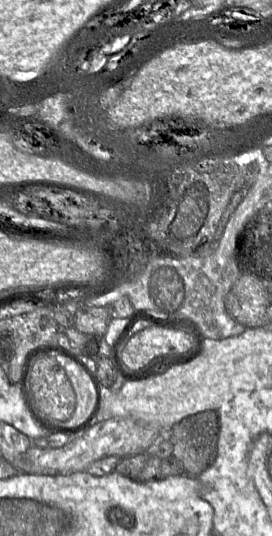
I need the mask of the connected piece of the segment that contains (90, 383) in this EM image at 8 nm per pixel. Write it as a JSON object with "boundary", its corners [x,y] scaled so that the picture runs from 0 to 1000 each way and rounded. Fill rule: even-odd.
{"boundary":[[[213,666],[232,681],[276,729],[279,761],[265,778],[232,791],[279,795],[327,780],[364,748],[364,731],[353,715],[324,696],[272,674]]]}

